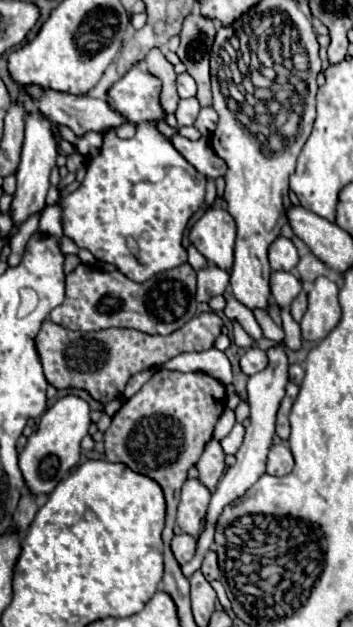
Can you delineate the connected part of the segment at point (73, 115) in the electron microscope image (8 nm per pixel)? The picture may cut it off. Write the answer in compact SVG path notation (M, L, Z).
M120 52L116 54L116 58L108 65L96 87L84 94L84 96L76 96L76 94L68 94L68 92L56 92L56 90L44 90L40 86L22 86L22 92L40 108L40 112L46 118L50 118L52 122L66 124L78 138L82 138L86 132L98 132L98 130L104 130L104 128L118 128L118 126L124 124L124 118L108 106L107 90L115 80L124 76L131 66L143 61L118 62L118 56L120 56Z

